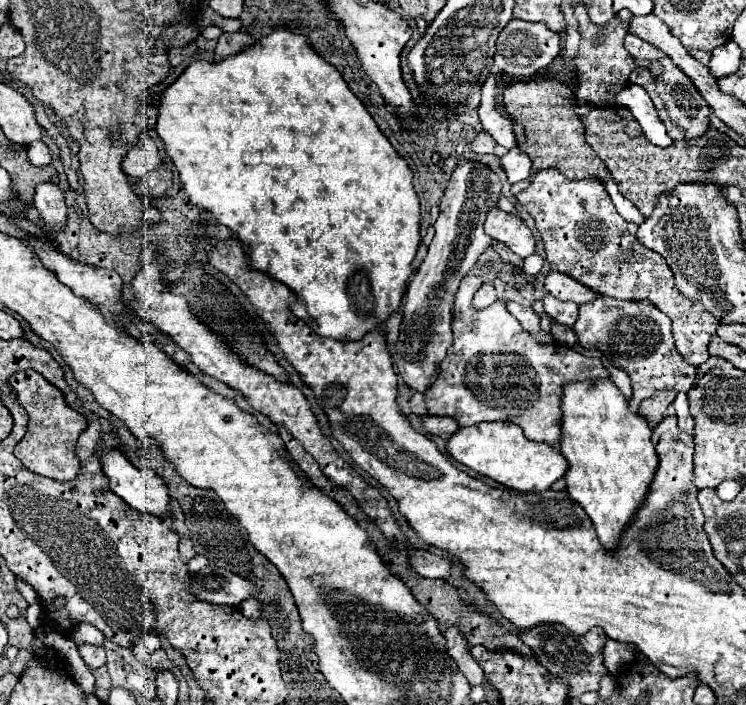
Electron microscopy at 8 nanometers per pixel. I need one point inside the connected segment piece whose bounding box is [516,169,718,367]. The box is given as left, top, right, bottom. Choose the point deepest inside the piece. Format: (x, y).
(584, 236)

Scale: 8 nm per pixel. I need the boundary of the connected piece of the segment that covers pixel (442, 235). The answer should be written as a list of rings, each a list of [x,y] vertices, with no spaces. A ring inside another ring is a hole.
[[[464,161],[448,181],[440,205],[440,217],[434,223],[436,235],[422,265],[408,281],[406,301],[402,305],[400,339],[394,347],[398,373],[414,391],[424,393],[434,381],[430,377],[436,377],[440,371],[440,361],[446,357],[452,343],[450,311],[454,307],[454,293],[458,291],[460,279],[472,269],[482,251],[492,245],[492,239],[484,233],[484,219],[486,213],[496,207],[500,191],[502,183],[498,181],[498,175],[486,165],[472,161]]]

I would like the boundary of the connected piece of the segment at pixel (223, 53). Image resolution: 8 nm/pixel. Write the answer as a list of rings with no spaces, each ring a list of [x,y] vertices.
[[[222,33],[220,39],[218,39],[218,45],[216,45],[216,55],[214,55],[214,61],[222,61],[230,55],[236,55],[240,51],[244,51],[246,47],[250,47],[254,41],[250,35],[246,33]]]

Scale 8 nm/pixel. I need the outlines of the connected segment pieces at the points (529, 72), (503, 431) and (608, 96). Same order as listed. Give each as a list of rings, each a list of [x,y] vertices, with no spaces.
[[[512,19],[504,29],[502,35],[496,41],[496,55],[494,55],[494,65],[510,73],[518,79],[528,79],[536,75],[540,69],[544,69],[552,59],[560,52],[560,34],[550,31],[544,23],[528,23],[520,19]]]
[[[506,421],[460,427],[448,439],[446,449],[458,463],[502,483],[508,489],[516,489],[522,493],[546,491],[556,479],[564,477],[564,473],[568,471],[568,461],[556,447],[526,439],[518,425],[512,425]]]
[[[578,5],[576,7],[576,19],[578,19],[578,31],[580,31],[580,47],[576,55],[576,69],[578,69],[578,99],[584,99],[592,105],[610,105],[614,103],[616,95],[628,85],[630,71],[634,69],[634,63],[624,47],[624,38],[628,34],[630,23],[622,21],[618,15],[610,19],[606,25],[594,25],[588,21],[586,11]]]

